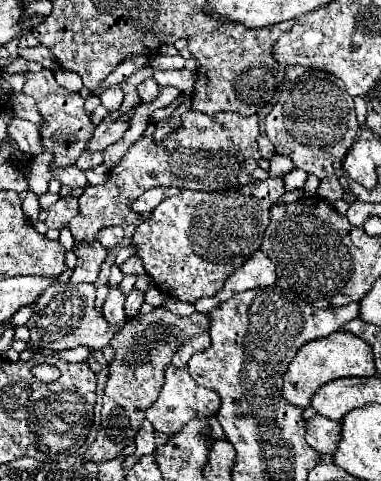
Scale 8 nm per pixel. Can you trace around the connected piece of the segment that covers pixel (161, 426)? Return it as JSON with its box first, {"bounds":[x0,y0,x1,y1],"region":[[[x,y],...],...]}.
{"bounds":[145,364,219,436],"region":[[[167,364],[167,368],[165,368],[165,384],[161,388],[161,394],[155,400],[155,404],[147,410],[145,416],[153,424],[153,428],[157,432],[173,436],[173,434],[177,434],[189,422],[189,418],[195,418],[195,416],[213,416],[217,410],[219,410],[219,396],[213,390],[209,390],[209,388],[201,388],[189,376],[187,366],[177,368],[173,364]]]}

